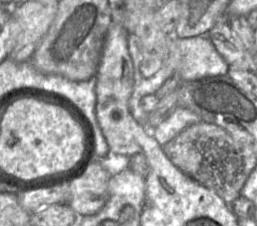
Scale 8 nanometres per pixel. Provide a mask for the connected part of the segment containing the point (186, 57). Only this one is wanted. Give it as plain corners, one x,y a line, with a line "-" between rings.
173,34
169,37
169,56
165,64
151,77
144,77
140,71
141,52
137,45
137,38
134,35
128,36
128,51
133,67
133,90
129,99
129,109
132,117
142,126
149,126
149,113
141,108
141,99
148,94
155,92
163,85
163,83
172,75
178,75
181,81
192,81
204,77
226,75
228,64
224,58
216,50
211,40
200,35
179,38

